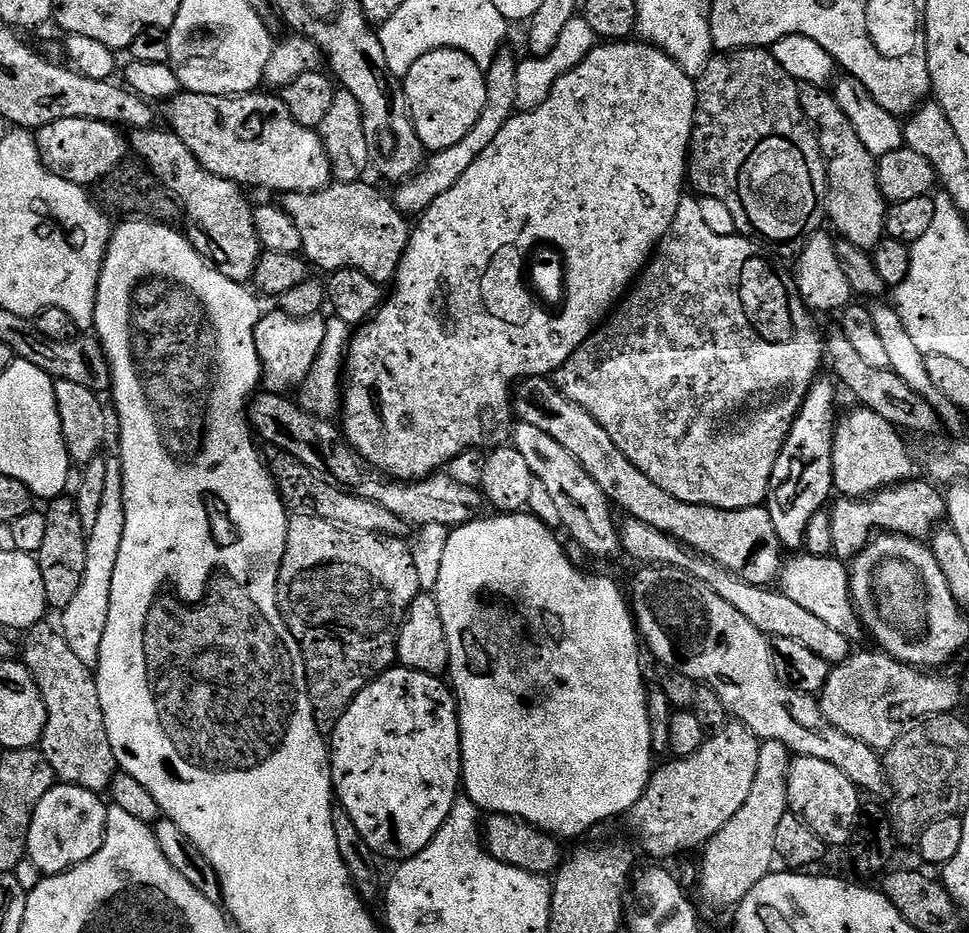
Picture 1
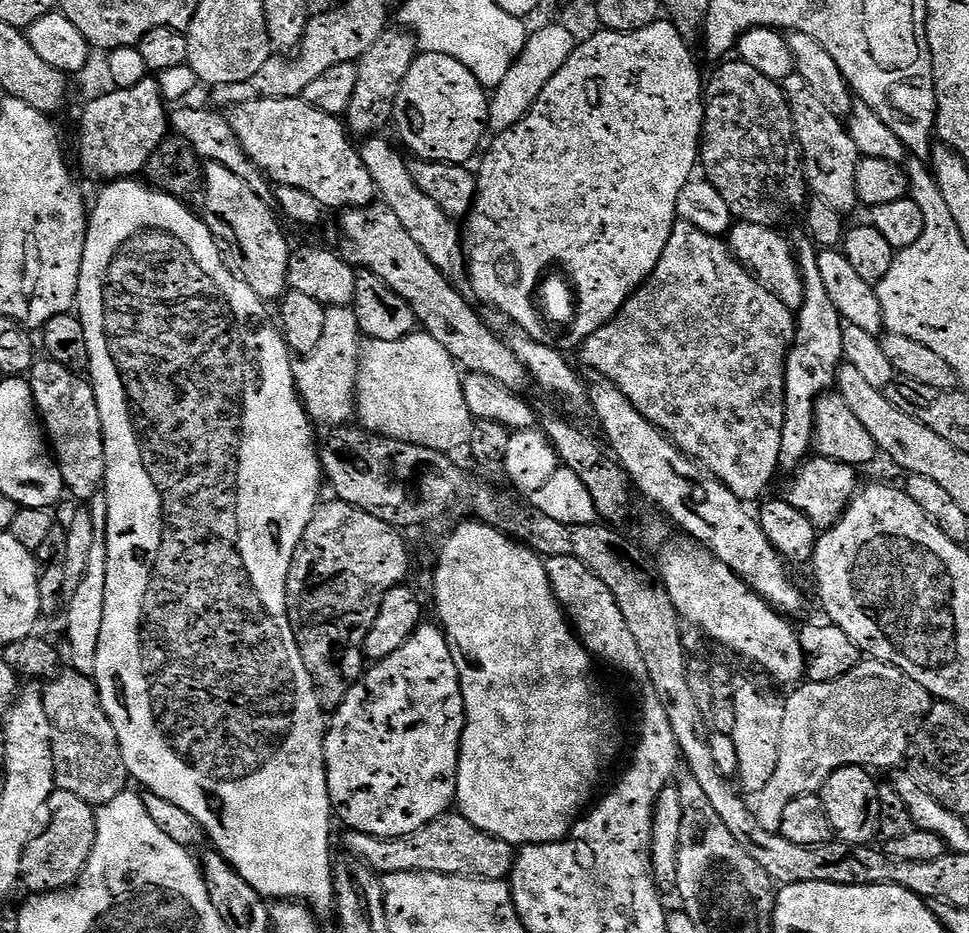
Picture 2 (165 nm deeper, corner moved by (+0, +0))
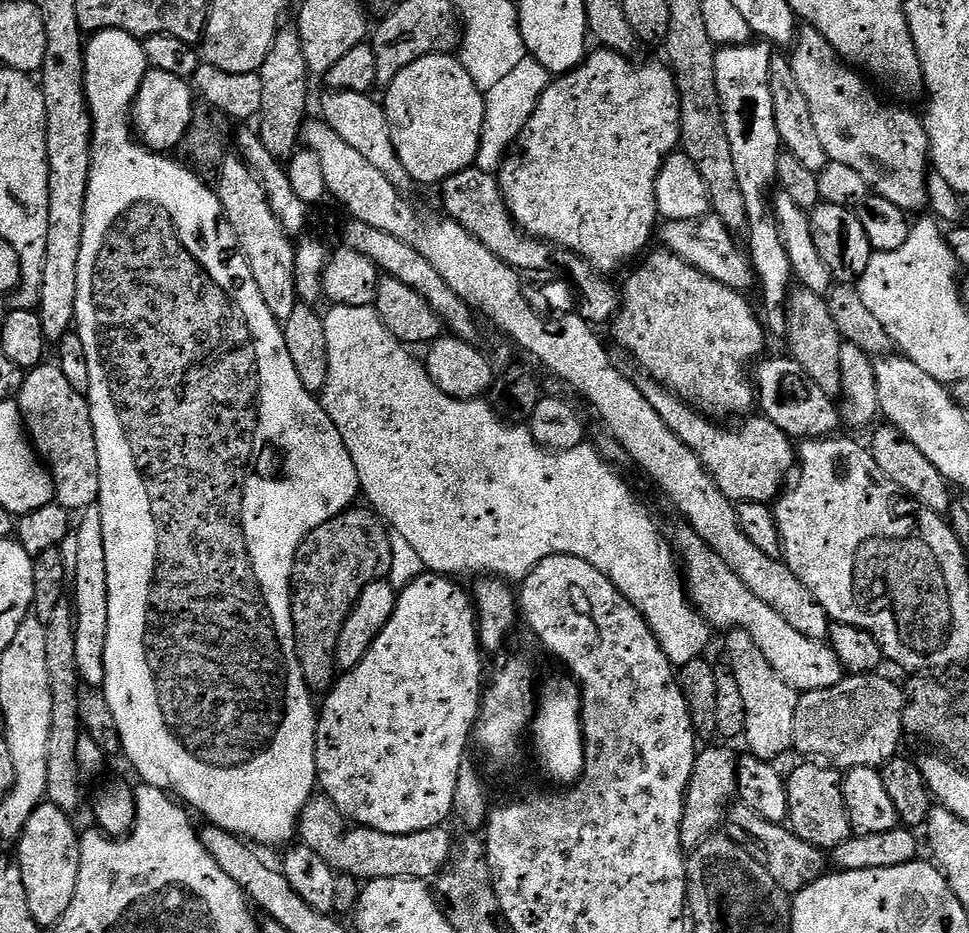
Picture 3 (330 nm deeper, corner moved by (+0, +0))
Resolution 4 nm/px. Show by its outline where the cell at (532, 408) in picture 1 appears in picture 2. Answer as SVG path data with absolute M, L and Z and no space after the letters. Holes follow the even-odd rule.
M382 202L367 204L365 208L346 208L339 213L340 232L344 241L338 245L338 251L349 264L357 269L373 272L394 290L414 310L416 323L423 331L429 332L455 358L461 369L468 372L486 374L494 378L508 392L527 393L532 384L531 376L518 362L514 350L510 350L507 339L495 336L484 325L484 320L464 301L464 296L456 292L453 281L440 272L422 254L422 246L410 238L406 226Z

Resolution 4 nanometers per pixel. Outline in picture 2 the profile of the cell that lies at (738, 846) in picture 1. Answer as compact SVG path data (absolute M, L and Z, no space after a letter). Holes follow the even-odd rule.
M861 659L850 674L842 674L834 682L801 683L793 687L792 692L783 701L782 742L778 746L778 766L774 770L774 778L766 782L766 790L755 793L754 811L756 820L767 832L779 832L782 822L782 810L794 798L802 798L802 794L819 793L824 787L826 778L839 768L858 766L869 770L876 768L892 768L896 770L905 763L908 754L910 733L923 721L933 706L934 697L927 692L914 678L910 678L902 670L880 660Z

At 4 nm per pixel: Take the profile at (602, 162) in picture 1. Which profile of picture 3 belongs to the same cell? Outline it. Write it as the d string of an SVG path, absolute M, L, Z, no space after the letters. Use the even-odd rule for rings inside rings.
M601 50L602 52L589 51L583 61L576 68L564 75L557 75L549 84L548 89L542 94L540 105L534 110L530 122L522 130L518 141L520 152L513 151L504 157L500 165L498 179L500 193L508 207L508 214L513 224L521 232L527 233L537 240L556 245L558 249L573 252L581 256L601 274L610 274L615 268L623 266L627 260L632 260L648 243L657 231L658 213L656 211L656 179L662 170L664 161L681 147L680 143L680 100L675 76L667 63L660 64L631 64L629 57L620 52Z

